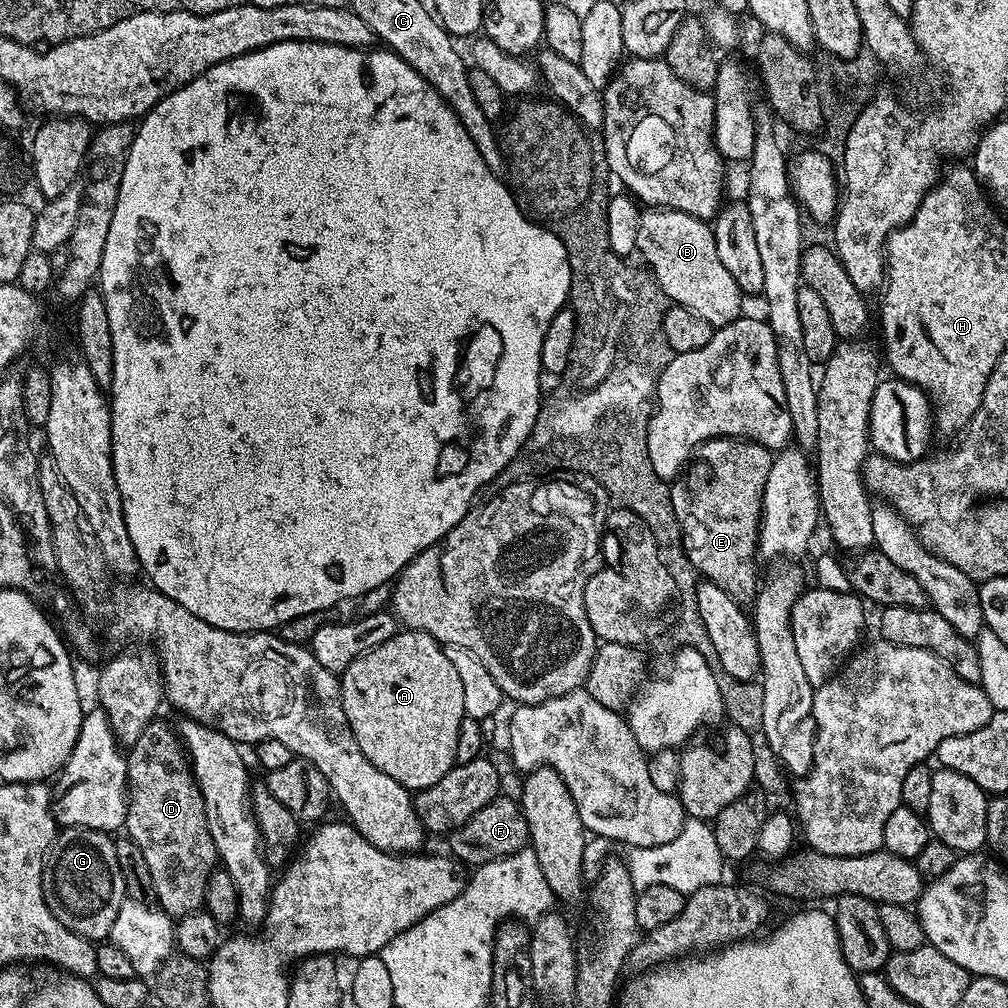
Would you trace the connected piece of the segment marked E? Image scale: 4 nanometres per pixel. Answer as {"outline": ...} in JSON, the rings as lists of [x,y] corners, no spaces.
{"outline":[[[718,436],[697,446],[695,455],[708,467],[708,485],[687,504],[677,499],[676,517],[680,523],[682,547],[701,577],[718,585],[737,602],[751,601],[758,591],[756,560],[760,535],[760,507],[764,501],[766,478],[772,469],[773,453],[752,440],[734,436]]]}

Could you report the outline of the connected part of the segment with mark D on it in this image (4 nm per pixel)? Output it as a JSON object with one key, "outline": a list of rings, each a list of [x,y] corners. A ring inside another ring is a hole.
{"outline":[[[157,718],[147,724],[138,734],[138,742],[134,742],[126,752],[128,757],[128,813],[124,819],[123,831],[142,850],[146,858],[147,869],[152,879],[151,895],[156,895],[155,903],[167,916],[179,918],[199,912],[204,908],[206,886],[212,873],[217,871],[218,857],[214,838],[210,838],[210,830],[204,813],[204,803],[200,788],[190,771],[190,761],[182,751],[180,737],[172,732]]]}

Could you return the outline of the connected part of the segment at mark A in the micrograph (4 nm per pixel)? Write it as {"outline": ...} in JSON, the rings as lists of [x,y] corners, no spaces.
{"outline":[[[411,630],[397,631],[396,635],[386,642],[382,642],[382,646],[374,646],[374,650],[362,654],[362,658],[354,658],[354,662],[350,662],[350,666],[339,677],[339,681],[342,710],[346,714],[346,722],[350,726],[350,730],[358,742],[358,750],[362,750],[362,754],[367,760],[375,768],[382,770],[382,774],[390,774],[390,778],[394,778],[394,782],[398,782],[403,788],[423,790],[438,783],[456,764],[458,730],[462,726],[465,717],[464,707],[462,706],[462,681],[458,679],[458,670],[454,670],[450,658],[446,658],[444,648],[430,634]]]}

